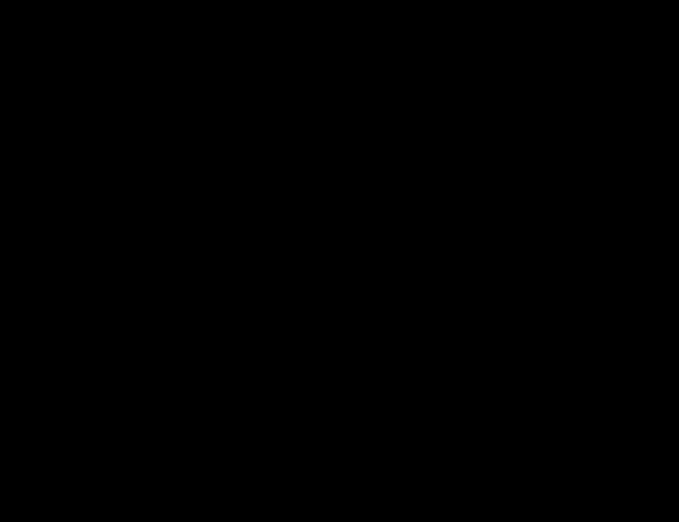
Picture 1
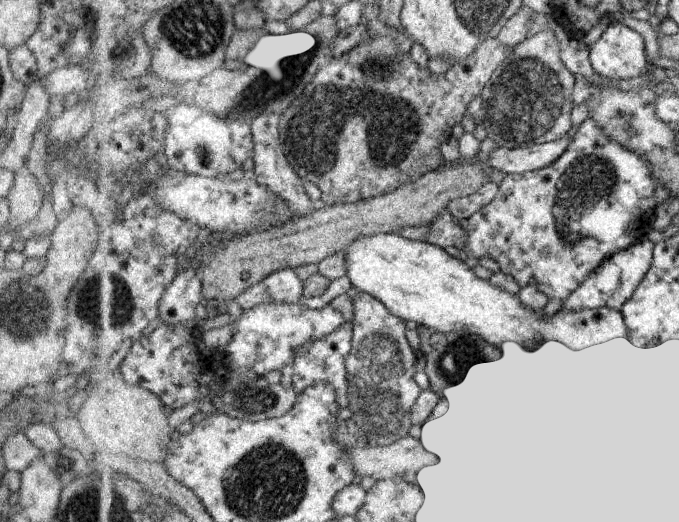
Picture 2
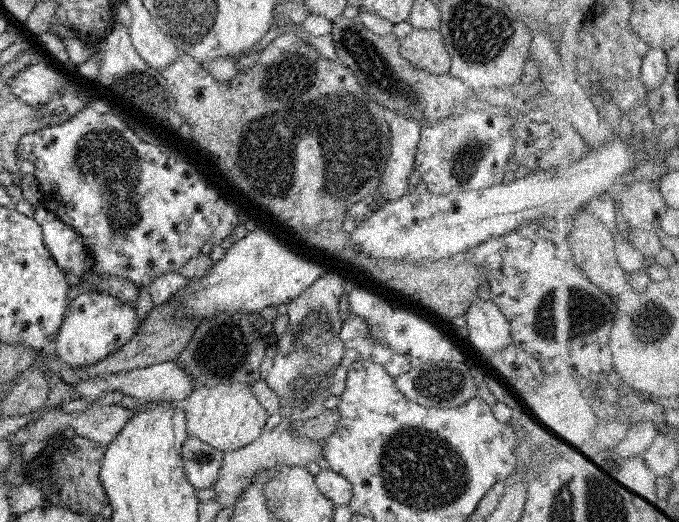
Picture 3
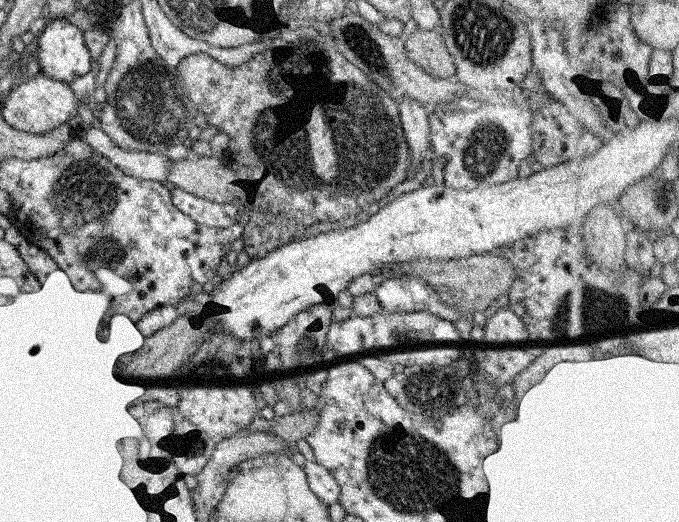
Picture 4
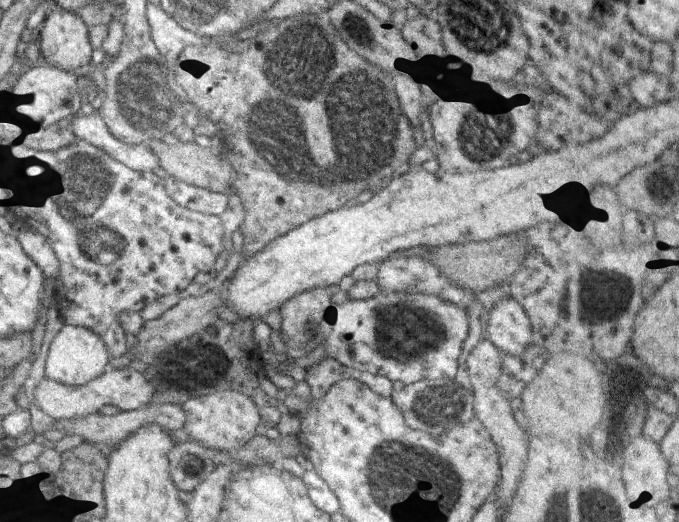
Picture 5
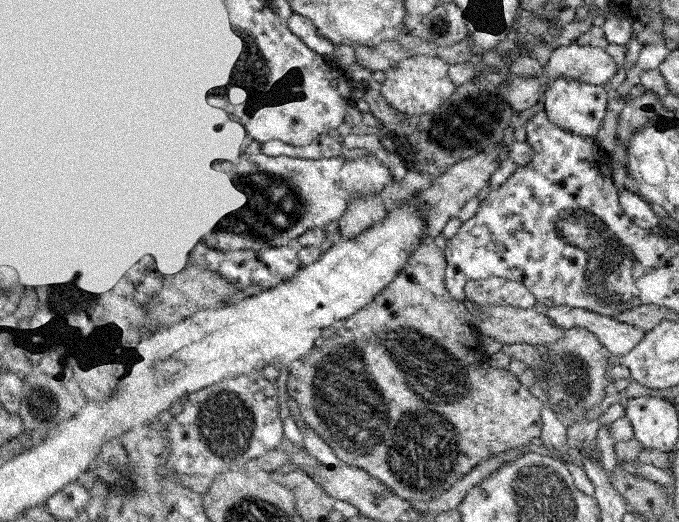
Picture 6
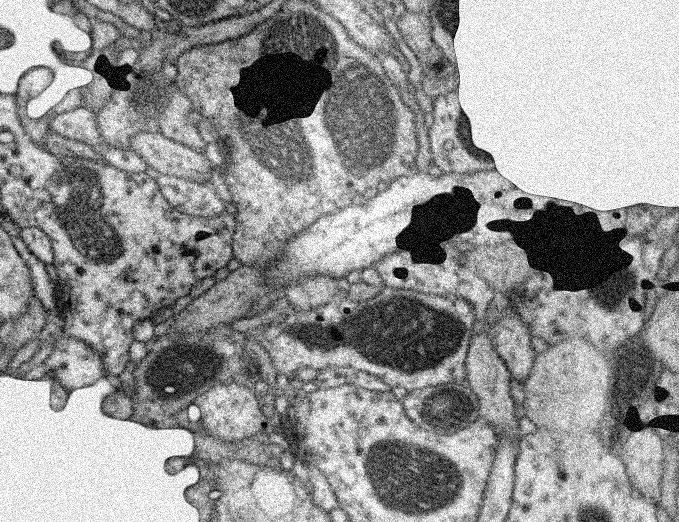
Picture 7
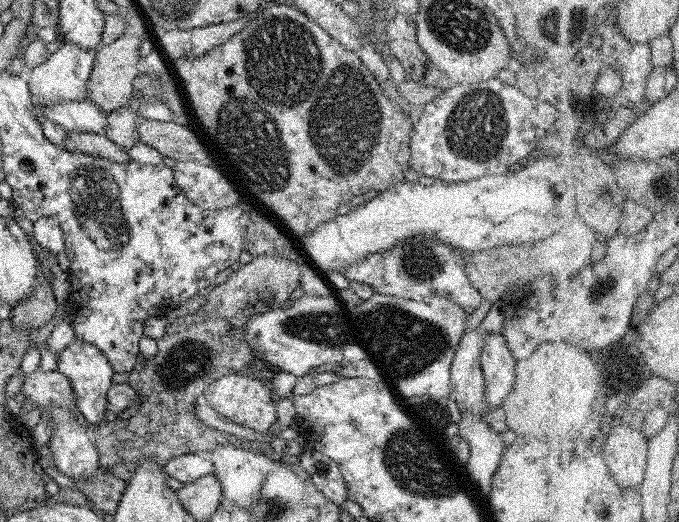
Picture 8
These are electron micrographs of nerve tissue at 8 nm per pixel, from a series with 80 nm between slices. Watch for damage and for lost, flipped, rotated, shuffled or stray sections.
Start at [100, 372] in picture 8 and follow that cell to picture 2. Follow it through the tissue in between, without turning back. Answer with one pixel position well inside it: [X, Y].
[417, 281]

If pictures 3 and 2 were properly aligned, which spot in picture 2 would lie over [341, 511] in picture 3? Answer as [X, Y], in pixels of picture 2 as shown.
[345, 521]

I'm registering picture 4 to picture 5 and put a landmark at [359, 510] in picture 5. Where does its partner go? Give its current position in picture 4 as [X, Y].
[358, 500]

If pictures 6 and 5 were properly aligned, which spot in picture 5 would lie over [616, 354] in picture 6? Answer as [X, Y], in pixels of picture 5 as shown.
[90, 109]

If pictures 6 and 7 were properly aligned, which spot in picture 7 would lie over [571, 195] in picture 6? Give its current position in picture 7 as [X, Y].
[99, 274]

